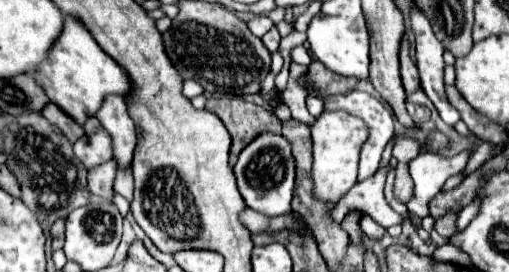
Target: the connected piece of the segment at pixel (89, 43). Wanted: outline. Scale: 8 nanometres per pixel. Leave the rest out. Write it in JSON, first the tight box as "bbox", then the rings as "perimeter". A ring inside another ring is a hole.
{"bbox":[34,18,132,126],"perimeter":[[[66,18],[62,36],[52,46],[48,60],[42,62],[34,72],[34,78],[40,82],[40,86],[44,86],[44,92],[48,90],[52,104],[84,126],[86,120],[100,110],[108,94],[118,94],[122,98],[130,96],[132,80],[124,72],[126,70],[96,44],[96,40],[88,34],[88,30],[84,30],[84,26],[80,26],[80,22],[76,22],[76,18]]]}

